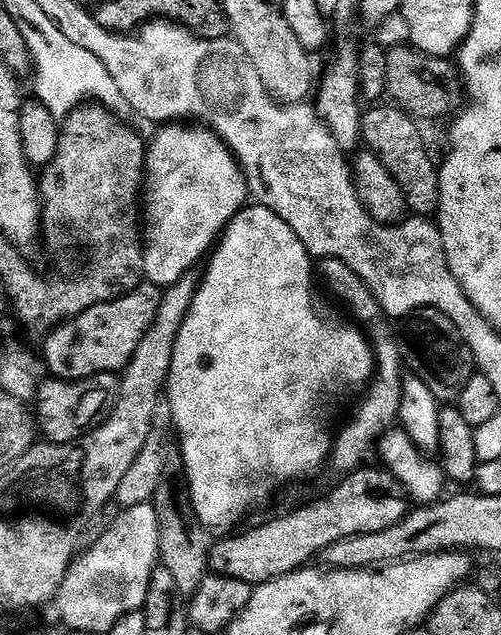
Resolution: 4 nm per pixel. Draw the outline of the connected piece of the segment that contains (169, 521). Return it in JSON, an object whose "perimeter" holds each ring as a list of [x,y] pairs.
{"perimeter":[[[166,463],[164,476],[158,482],[151,499],[155,514],[159,518],[159,557],[160,563],[171,570],[171,578],[175,578],[177,592],[182,597],[192,596],[195,590],[199,590],[199,582],[210,575],[209,550],[211,547],[210,533],[204,524],[198,520],[193,509],[193,499],[189,497],[189,486],[180,463]]]}

